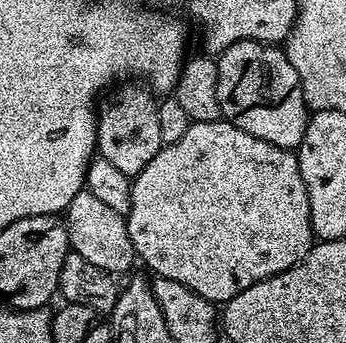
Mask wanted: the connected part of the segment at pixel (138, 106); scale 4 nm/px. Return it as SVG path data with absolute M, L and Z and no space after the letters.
M139 83L116 84L97 105L95 143L98 156L109 159L109 163L115 164L132 179L145 171L145 163L149 163L165 144L160 136L158 107L159 101L150 88Z

